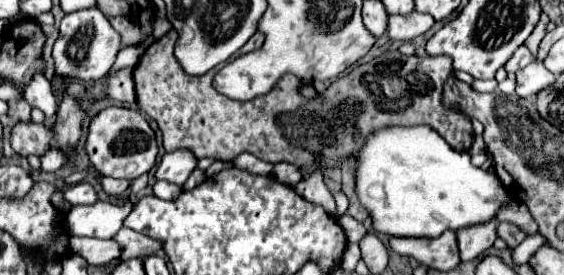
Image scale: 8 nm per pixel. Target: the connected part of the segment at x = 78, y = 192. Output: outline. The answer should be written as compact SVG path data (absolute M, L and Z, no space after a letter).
M81 182L81 184L75 184L75 186L67 188L67 190L63 190L63 196L65 196L65 200L71 206L77 206L77 204L95 204L99 200L95 190L93 190L93 186L87 184L87 182Z

